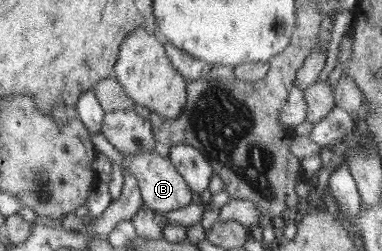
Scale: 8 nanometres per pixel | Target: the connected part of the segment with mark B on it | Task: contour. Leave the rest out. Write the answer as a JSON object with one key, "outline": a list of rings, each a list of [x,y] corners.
{"outline":[[[155,151],[137,152],[136,154],[122,153],[125,157],[122,160],[122,169],[124,173],[130,173],[135,176],[139,182],[143,204],[149,206],[153,211],[163,213],[184,208],[192,203],[192,190],[171,160],[162,157]]]}

